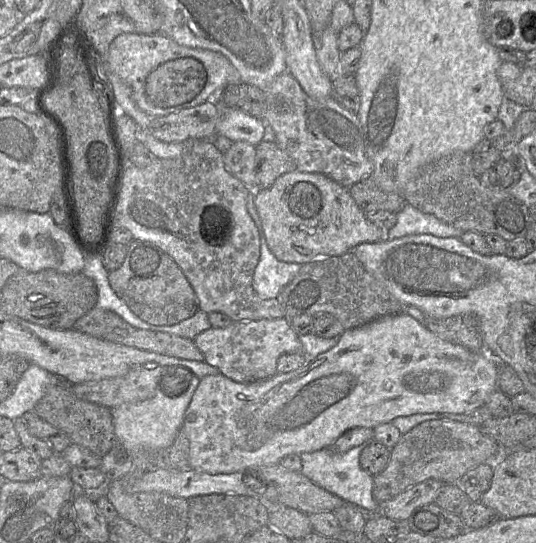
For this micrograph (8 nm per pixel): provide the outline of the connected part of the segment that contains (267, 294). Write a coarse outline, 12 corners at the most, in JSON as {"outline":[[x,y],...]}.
{"outline":[[249,192],[247,210],[260,237],[253,288],[262,299],[278,298],[302,265],[271,252]]}

